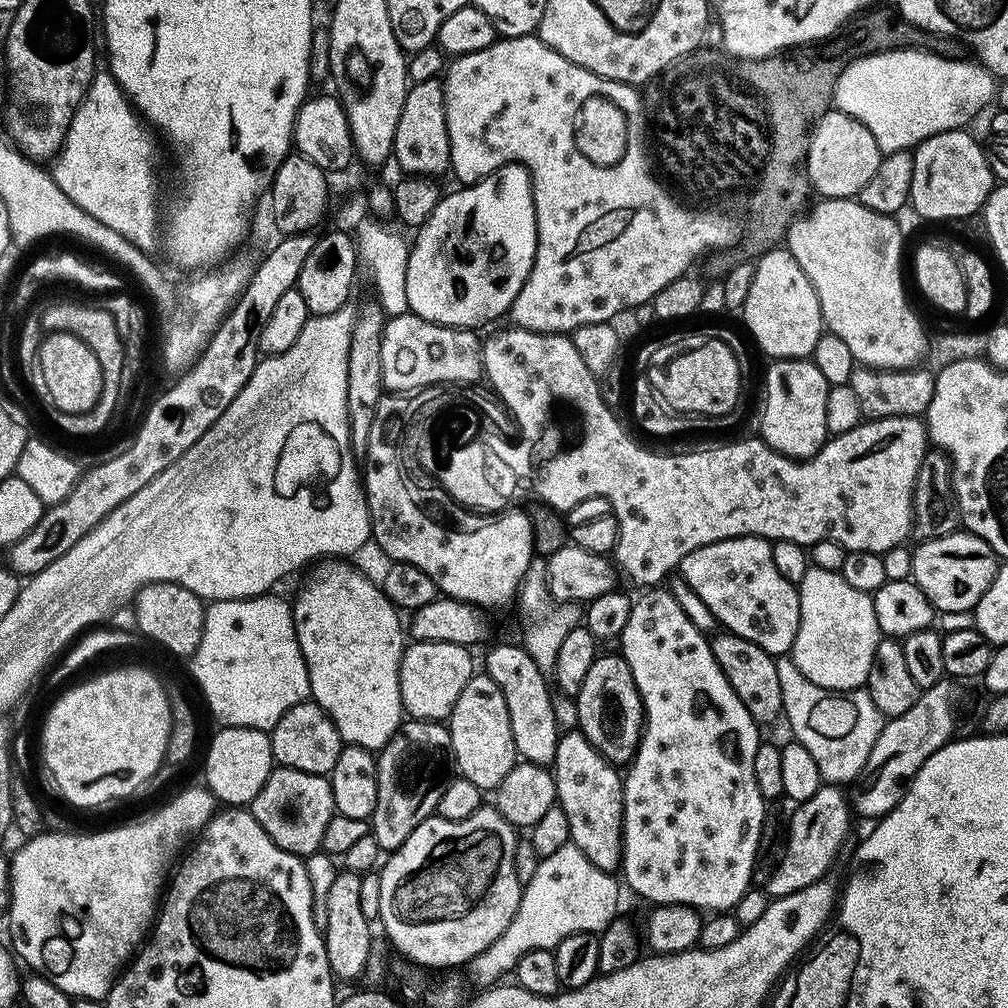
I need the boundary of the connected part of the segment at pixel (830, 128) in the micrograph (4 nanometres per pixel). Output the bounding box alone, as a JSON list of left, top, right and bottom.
[808,110,882,200]

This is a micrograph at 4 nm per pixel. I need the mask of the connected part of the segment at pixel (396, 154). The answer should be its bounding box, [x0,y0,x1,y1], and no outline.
[390,79,450,178]

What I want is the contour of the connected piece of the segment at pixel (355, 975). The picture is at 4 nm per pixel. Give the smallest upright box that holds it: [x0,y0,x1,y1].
[322,871,374,981]

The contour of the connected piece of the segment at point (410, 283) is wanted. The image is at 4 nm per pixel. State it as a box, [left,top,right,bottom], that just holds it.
[406,164,536,329]

